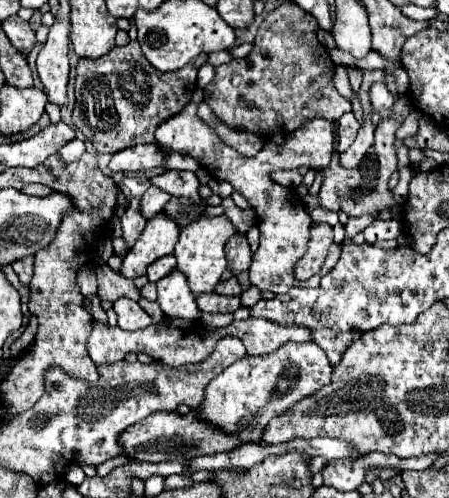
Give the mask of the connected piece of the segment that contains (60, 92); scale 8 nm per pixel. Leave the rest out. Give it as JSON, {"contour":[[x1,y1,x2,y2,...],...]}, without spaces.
{"contour":[[70,17,56,19,50,27,48,41,44,43,38,55,38,75,42,79,44,91,50,103,66,103,66,85,68,85,68,41,70,41]]}

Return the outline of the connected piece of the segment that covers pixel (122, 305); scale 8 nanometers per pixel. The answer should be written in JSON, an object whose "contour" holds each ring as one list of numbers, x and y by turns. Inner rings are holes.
{"contour":[[122,297,114,303,114,311,118,315,118,327,126,331,138,331,142,327,148,327,152,323,150,315,132,299]]}

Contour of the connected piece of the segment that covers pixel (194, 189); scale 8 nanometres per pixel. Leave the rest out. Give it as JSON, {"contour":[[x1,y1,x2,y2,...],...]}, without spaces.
{"contour":[[164,171,162,175,152,177,152,185,168,191,170,195,176,197,190,197,194,203,204,204,205,201,200,197,200,181,196,173,184,173,184,171]]}

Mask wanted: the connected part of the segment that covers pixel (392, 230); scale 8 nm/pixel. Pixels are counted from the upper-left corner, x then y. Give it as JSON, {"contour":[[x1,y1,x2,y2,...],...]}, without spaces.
{"contour":[[374,221,362,233,366,237,366,243,372,245,380,239,398,239,402,229,400,229,398,221]]}

